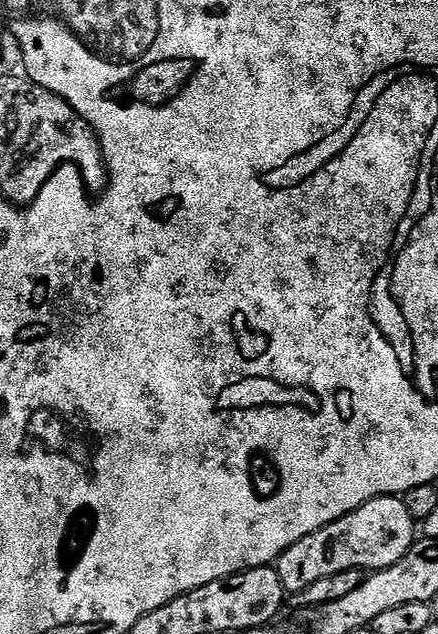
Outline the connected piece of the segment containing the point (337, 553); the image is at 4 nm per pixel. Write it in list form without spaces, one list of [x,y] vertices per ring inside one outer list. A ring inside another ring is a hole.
[[[398,495],[373,497],[339,521],[328,523],[328,527],[288,547],[288,551],[278,557],[276,568],[287,594],[299,593],[304,591],[304,587],[309,587],[328,575],[337,575],[339,571],[377,571],[392,567],[392,563],[404,559],[415,540],[416,522],[408,511],[405,500]]]

